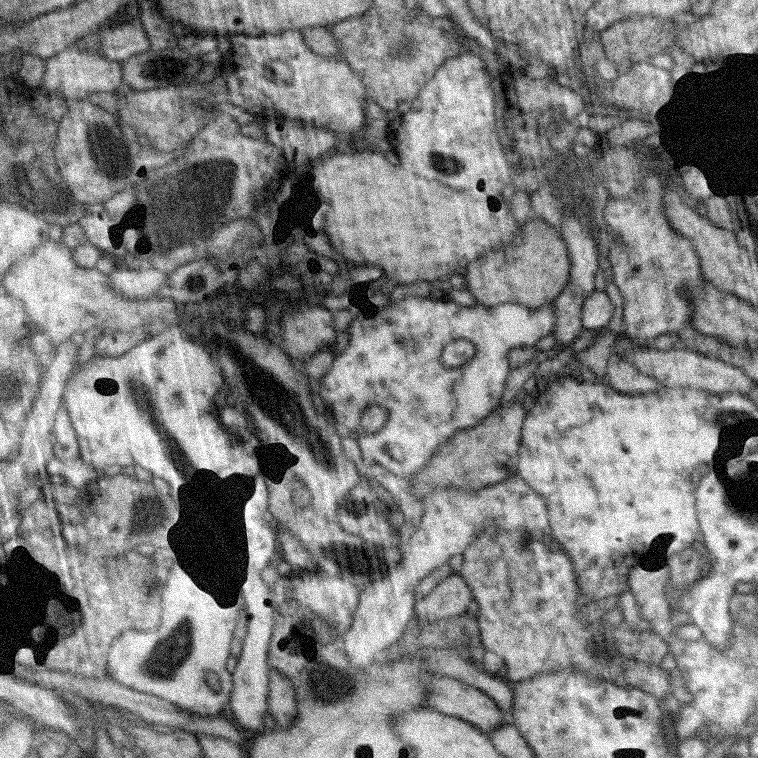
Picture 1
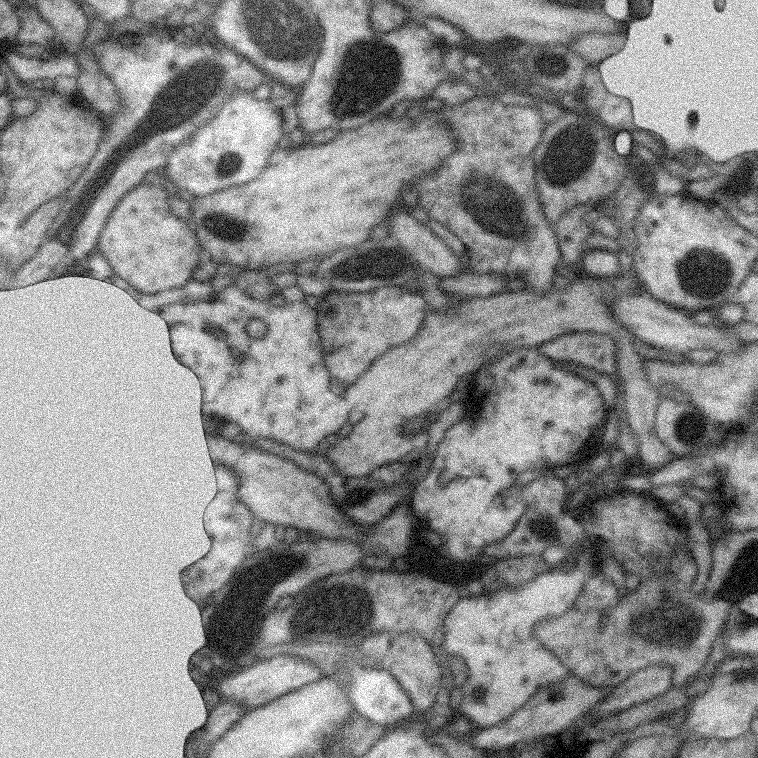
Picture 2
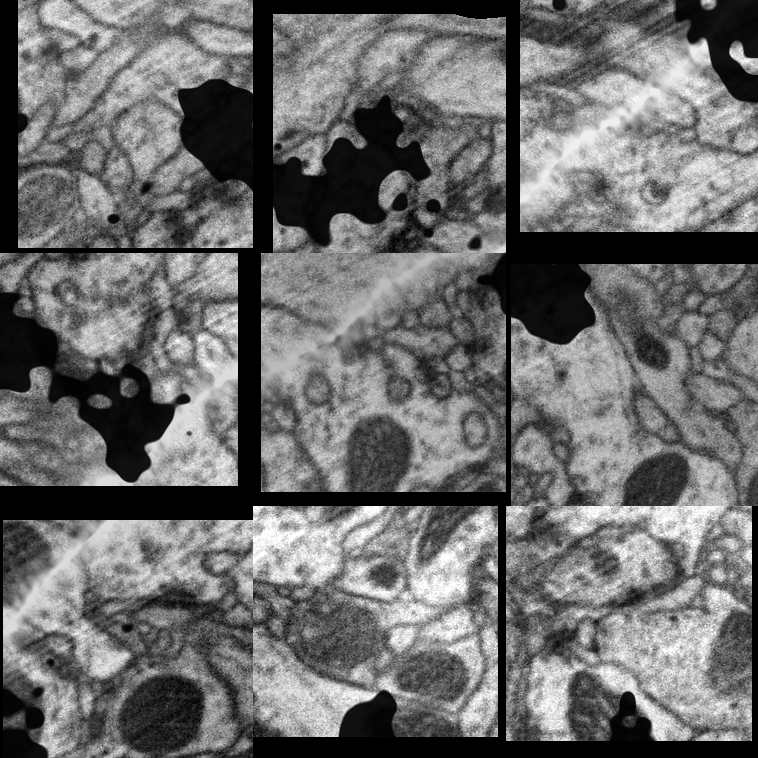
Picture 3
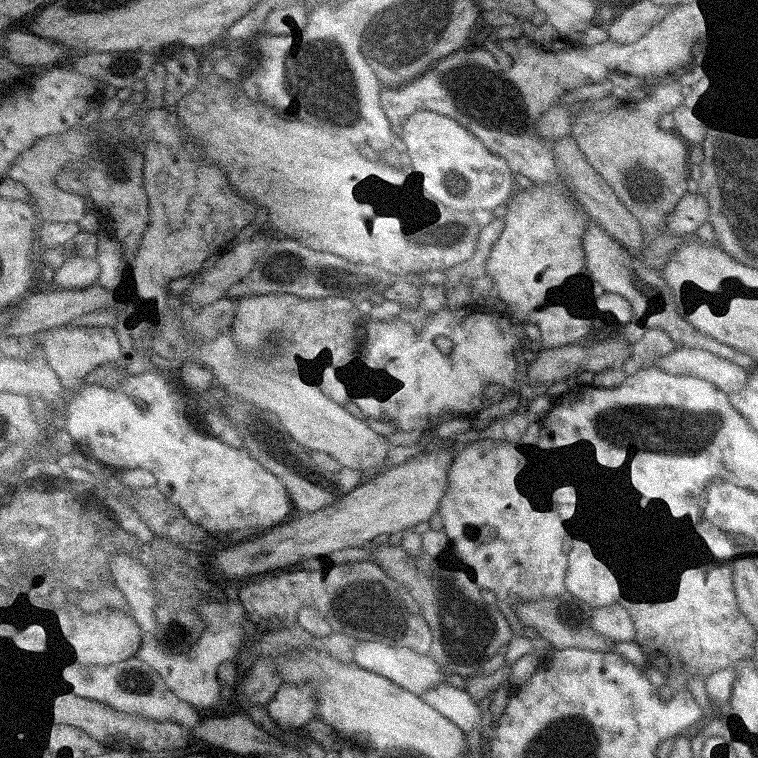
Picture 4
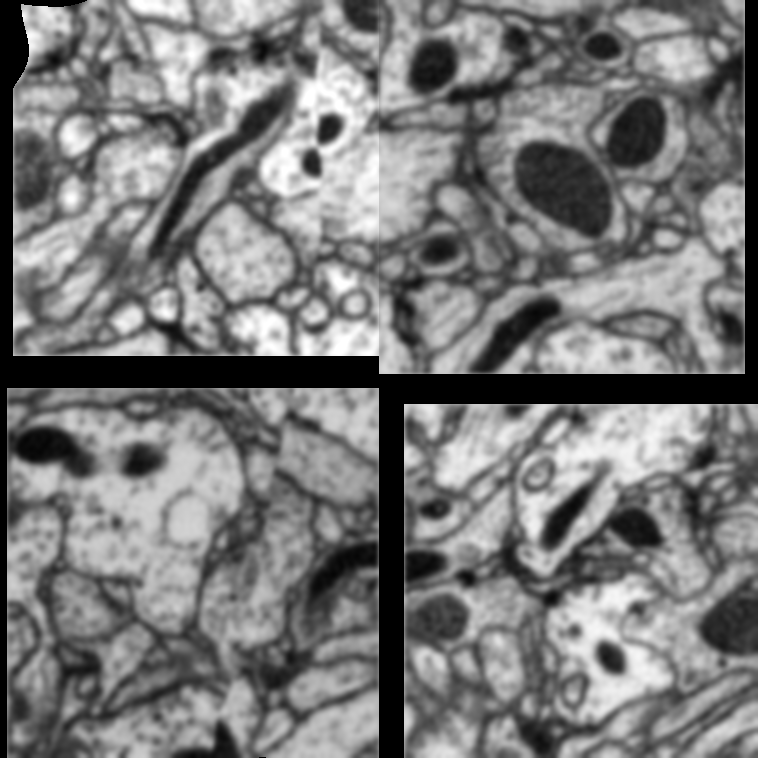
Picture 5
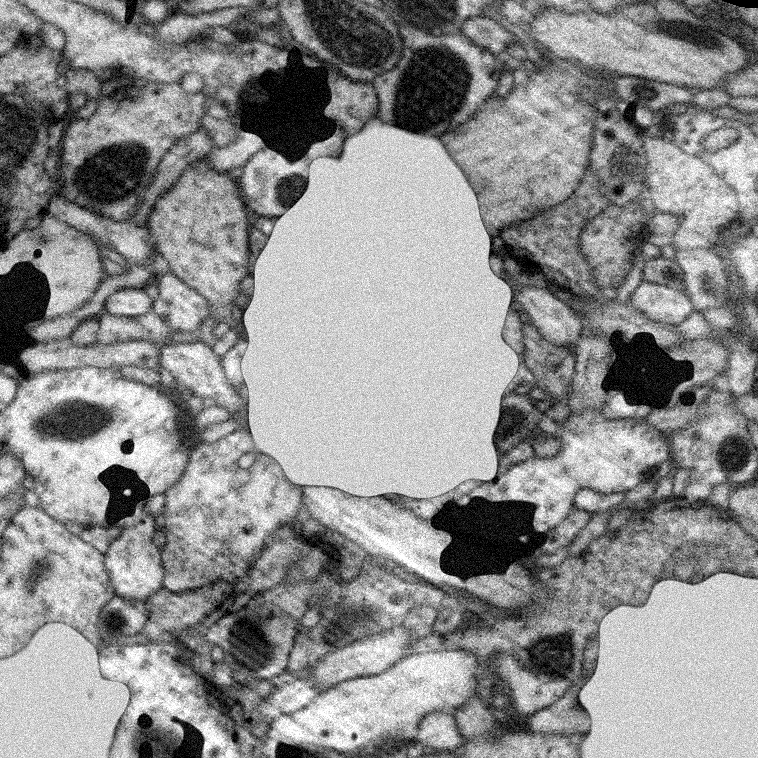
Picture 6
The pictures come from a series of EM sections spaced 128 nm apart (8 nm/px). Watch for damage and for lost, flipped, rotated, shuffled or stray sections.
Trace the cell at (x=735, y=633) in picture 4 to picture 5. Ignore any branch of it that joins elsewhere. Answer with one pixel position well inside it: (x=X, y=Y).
(x=79, y=612)

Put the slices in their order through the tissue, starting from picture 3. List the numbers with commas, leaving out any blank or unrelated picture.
3, 1, 5, 2, 4, 6

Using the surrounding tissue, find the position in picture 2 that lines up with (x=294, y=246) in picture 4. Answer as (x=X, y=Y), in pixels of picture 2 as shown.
(x=385, y=240)

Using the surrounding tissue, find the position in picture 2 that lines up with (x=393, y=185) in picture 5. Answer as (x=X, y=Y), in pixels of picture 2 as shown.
(x=324, y=196)

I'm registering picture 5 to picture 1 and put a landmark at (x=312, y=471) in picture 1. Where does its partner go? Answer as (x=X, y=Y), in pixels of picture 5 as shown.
(x=472, y=479)

